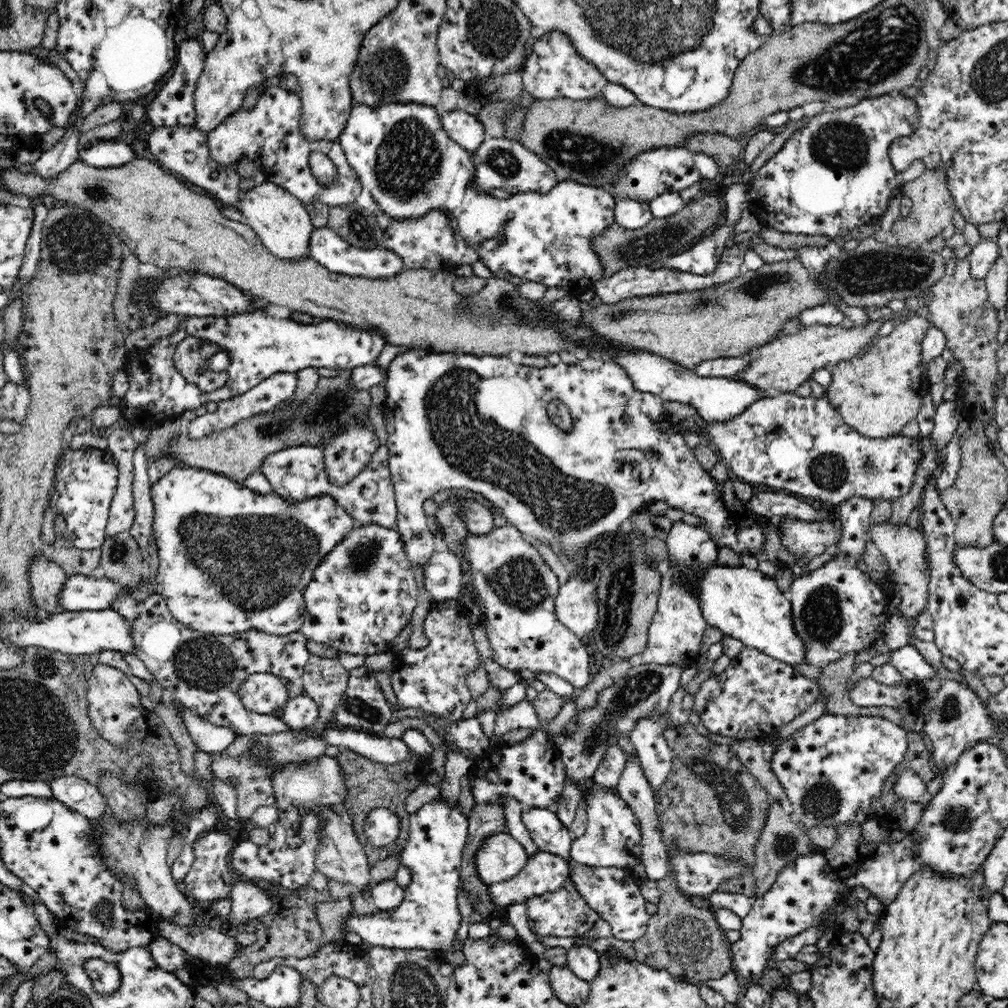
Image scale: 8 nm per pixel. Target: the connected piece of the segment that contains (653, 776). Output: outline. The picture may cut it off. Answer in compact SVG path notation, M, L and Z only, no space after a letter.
M668 713L660 714L656 718L640 718L630 732L632 744L635 746L635 756L654 796L672 768L673 752L663 735L668 723Z

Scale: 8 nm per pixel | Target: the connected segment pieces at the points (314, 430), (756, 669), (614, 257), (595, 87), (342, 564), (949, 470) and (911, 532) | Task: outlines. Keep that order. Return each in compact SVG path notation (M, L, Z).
M350 369L341 370L335 378L320 377L314 393L304 403L288 401L274 410L245 418L235 426L200 439L190 439L182 430L176 439L172 438L165 454L174 457L180 466L220 473L242 483L254 470L260 469L263 460L273 452L300 445L320 447L350 426L366 425L373 429L368 417L368 410L374 406L372 396L369 391L354 390L350 378Z
M744 647L720 674L700 684L694 694L694 711L710 732L730 738L764 740L814 704L821 694L818 683L758 649Z
M707 191L686 202L676 214L658 220L653 218L646 226L644 226L644 228L628 230L614 222L608 226L607 229L601 230L601 233L597 234L591 240L591 247L598 255L601 265L604 267L605 274L608 275L614 274L615 272L618 272L618 270L628 267L661 265L662 261L667 257L672 256L672 254L687 251L697 242L700 242L705 236L711 235L712 231L721 223L721 220L722 204L720 204L718 198L715 197L713 191Z
M550 31L533 40L528 54L521 75L523 87L535 99L569 98L577 101L594 99L609 83L596 66L578 54L570 42L570 37L562 31Z
M376 523L358 524L319 562L313 572L312 582L303 590L306 603L301 634L307 641L327 644L340 653L364 654L365 656L392 651L391 642L408 626L412 611L418 604L418 584L412 563L404 553L404 541L392 527Z
M965 411L961 412L961 420L959 421L958 428L954 433L950 442L946 445L946 455L945 455L945 466L942 469L940 476L936 480L936 491L941 493L947 487L953 485L957 478L957 473L960 469L961 460L961 448L960 448L960 438L964 435L966 430L969 428L970 423L966 419Z
M890 521L871 525L869 534L885 560L888 560L889 569L895 574L894 582L901 596L899 613L909 621L916 621L917 616L925 612L929 589L930 574L925 535L920 527L914 529L907 523L895 525Z

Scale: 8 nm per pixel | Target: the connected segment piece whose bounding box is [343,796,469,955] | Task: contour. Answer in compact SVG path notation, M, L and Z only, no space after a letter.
M441 798L423 804L423 806L409 814L409 838L406 846L400 852L403 866L412 871L412 882L404 890L404 898L396 910L379 911L368 916L350 914L344 922L343 934L355 932L363 942L384 947L385 949L402 949L409 952L436 950L444 955L454 948L456 932L461 926L462 916L458 910L458 893L461 888L461 858L468 839L469 820L457 805L448 805Z

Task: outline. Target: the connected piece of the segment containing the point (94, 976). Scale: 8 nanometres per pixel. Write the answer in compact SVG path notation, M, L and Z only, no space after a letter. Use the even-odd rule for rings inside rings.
M91 958L83 964L83 969L98 995L113 994L121 986L120 970L114 962Z

